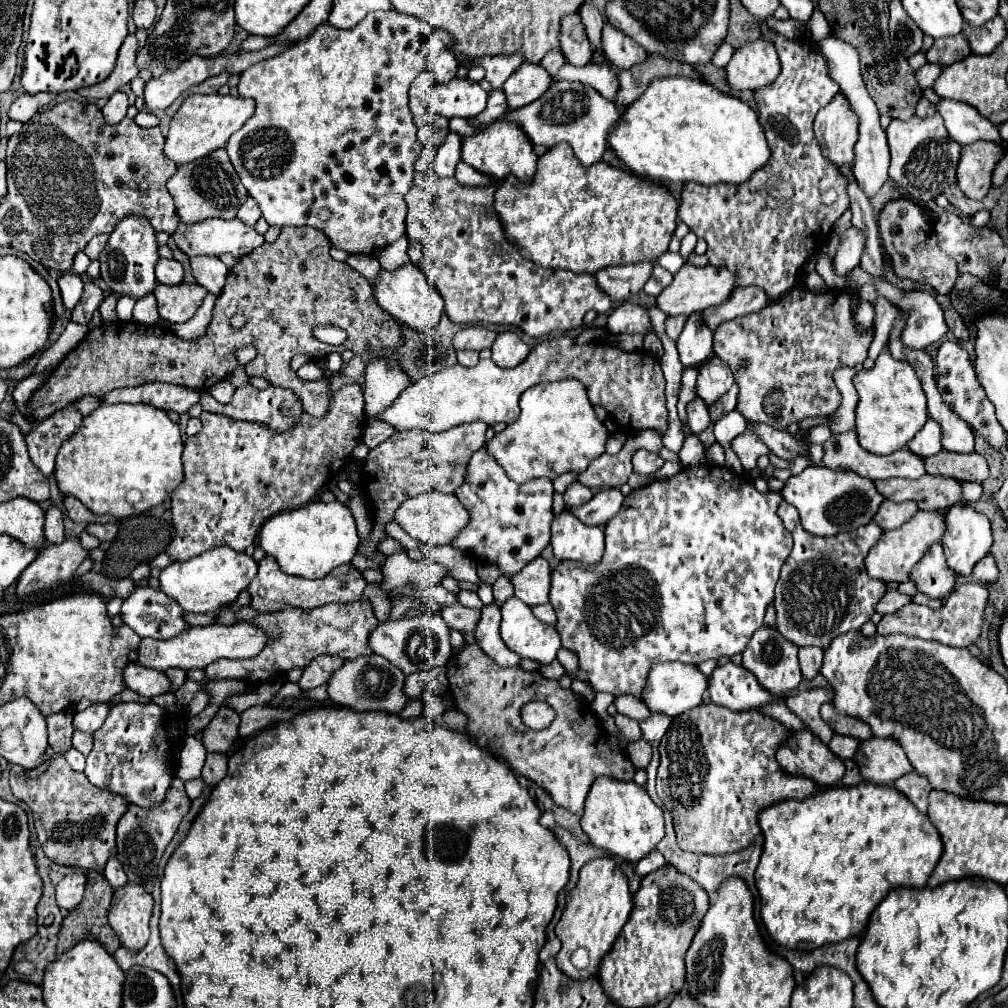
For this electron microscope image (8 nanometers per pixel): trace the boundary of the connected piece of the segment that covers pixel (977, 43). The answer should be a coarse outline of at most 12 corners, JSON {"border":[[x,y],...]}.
{"border":[[997,15],[963,35],[973,53],[987,55],[1007,37],[1005,21]]}

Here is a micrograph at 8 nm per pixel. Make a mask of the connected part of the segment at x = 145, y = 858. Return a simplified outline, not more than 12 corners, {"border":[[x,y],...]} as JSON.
{"border":[[183,781],[165,801],[131,805],[117,825],[117,859],[131,883],[151,887],[181,819]]}

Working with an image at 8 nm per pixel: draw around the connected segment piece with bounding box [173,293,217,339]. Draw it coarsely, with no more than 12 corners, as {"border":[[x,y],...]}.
{"border":[[209,293],[193,319],[173,325],[183,339],[203,335],[217,297]]}

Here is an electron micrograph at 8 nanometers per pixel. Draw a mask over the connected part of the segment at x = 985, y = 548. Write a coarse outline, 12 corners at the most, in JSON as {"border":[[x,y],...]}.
{"border":[[971,505],[947,511],[947,565],[971,575],[991,523]]}

